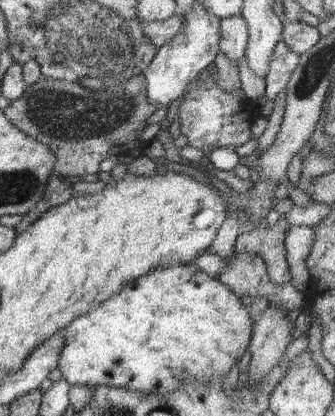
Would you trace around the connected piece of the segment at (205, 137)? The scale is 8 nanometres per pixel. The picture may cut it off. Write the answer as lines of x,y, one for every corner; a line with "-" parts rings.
214,68
203,76
201,81
194,82
192,88
184,94
184,101
179,106
180,131
188,138
188,145
205,152
217,147
238,147
244,145
250,137
250,127
258,112
256,102
247,98
241,101
238,91
230,92
221,89
216,80
218,70

